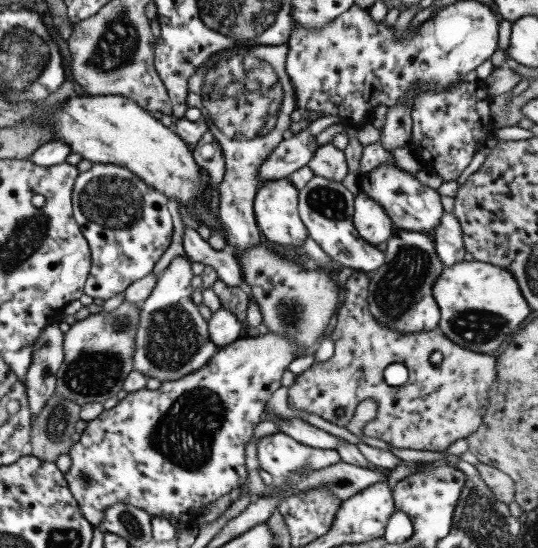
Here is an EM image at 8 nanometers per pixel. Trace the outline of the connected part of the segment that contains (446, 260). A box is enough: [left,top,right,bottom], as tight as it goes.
[432,212,467,267]

